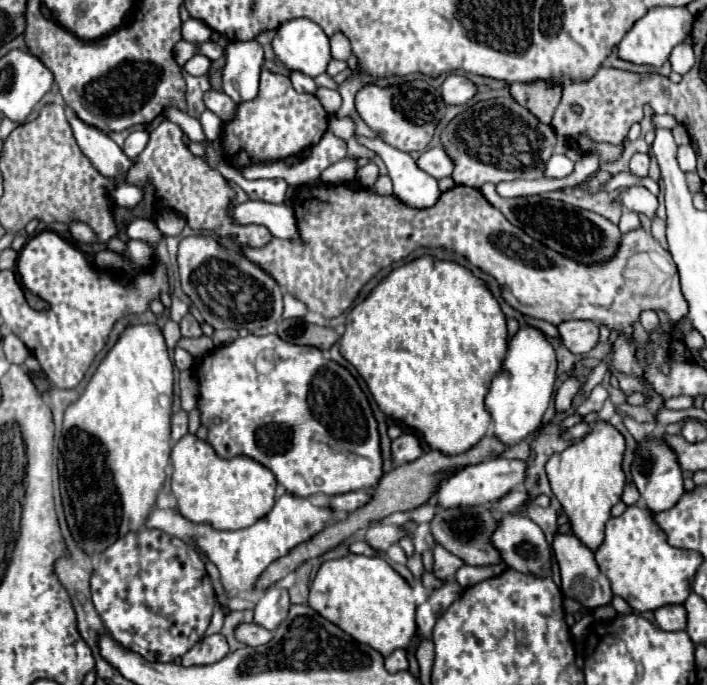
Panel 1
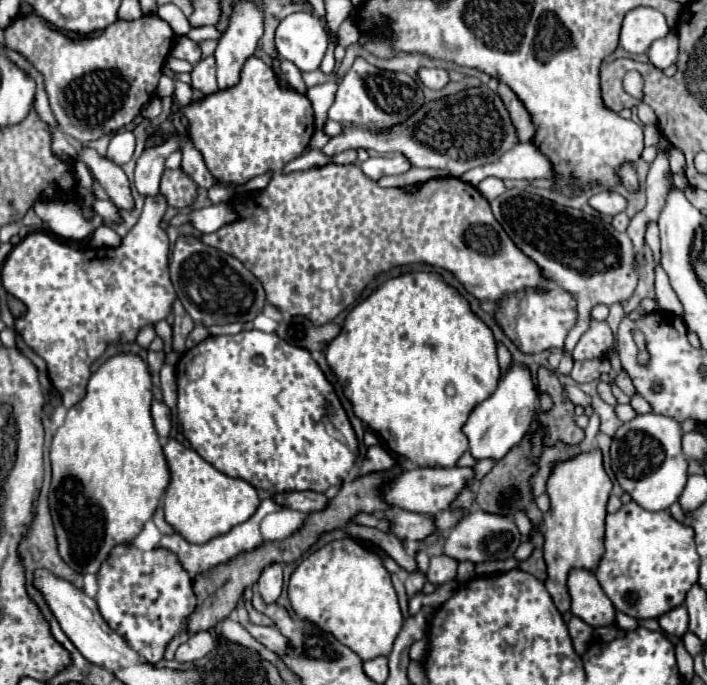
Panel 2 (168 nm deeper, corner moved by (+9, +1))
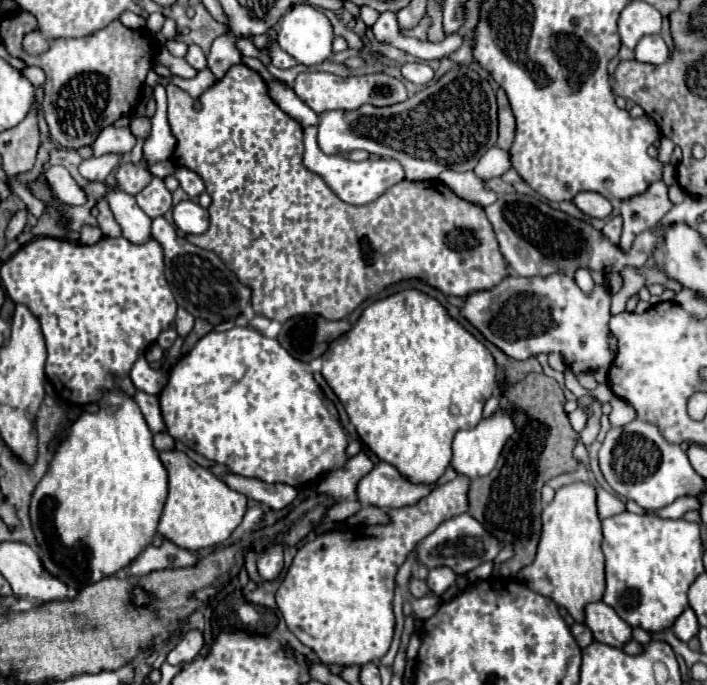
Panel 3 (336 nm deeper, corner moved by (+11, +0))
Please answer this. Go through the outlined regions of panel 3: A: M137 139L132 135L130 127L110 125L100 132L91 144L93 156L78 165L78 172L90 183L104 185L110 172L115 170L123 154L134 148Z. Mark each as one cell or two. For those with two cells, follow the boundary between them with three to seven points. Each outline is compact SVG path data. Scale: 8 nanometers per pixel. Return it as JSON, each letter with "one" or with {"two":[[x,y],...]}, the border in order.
{"A":{"two":[[94,157],[105,153],[115,153],[120,157]]}}

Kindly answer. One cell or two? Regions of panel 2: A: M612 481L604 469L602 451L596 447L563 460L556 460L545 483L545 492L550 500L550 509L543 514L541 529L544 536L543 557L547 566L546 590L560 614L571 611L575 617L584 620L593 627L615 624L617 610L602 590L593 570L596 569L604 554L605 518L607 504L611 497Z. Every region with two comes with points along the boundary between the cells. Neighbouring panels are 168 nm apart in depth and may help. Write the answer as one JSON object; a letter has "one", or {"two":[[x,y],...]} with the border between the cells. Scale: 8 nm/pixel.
{"A":{"two":[[592,571],[588,568],[575,567],[567,573],[565,584],[571,610]]}}

